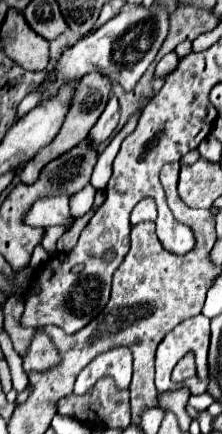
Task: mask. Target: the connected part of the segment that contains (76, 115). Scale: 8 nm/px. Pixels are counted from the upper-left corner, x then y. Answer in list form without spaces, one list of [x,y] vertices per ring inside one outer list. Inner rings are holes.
[[[90,72],[90,74],[82,76],[80,78],[80,84],[76,84],[76,88],[74,88],[74,96],[72,96],[72,102],[68,106],[66,120],[64,120],[58,136],[48,146],[44,146],[28,164],[24,164],[24,168],[20,172],[20,180],[22,182],[36,180],[36,176],[40,174],[40,168],[44,168],[44,164],[48,160],[54,160],[56,156],[64,154],[68,148],[74,148],[76,144],[80,144],[88,136],[88,132],[92,130],[92,126],[96,124],[96,120],[100,118],[100,112],[106,108],[108,98],[110,98],[110,80],[108,80],[108,76],[104,76],[100,72]]]

